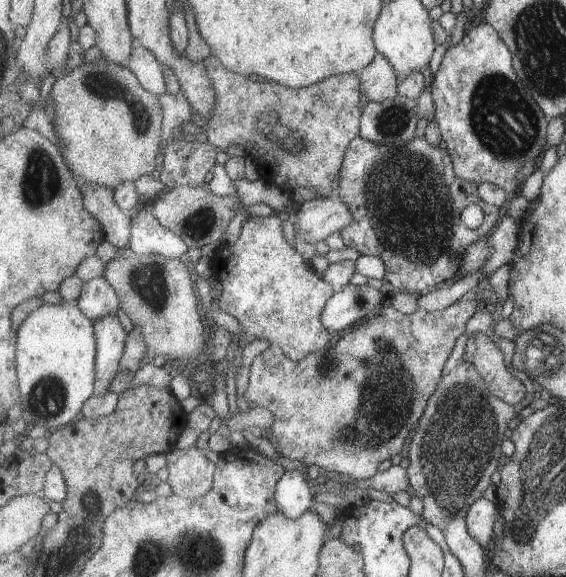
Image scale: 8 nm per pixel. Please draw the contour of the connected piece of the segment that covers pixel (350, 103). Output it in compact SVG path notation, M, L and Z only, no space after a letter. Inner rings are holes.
M211 54L202 61L214 84L216 101L210 121L206 124L207 140L219 150L224 151L231 144L239 144L259 166L260 178L283 187L286 191L293 188L316 190L317 196L328 197L333 190L335 178L340 176L347 149L354 138L360 136L360 126L364 108L361 107L361 80L359 74L341 73L327 77L317 84L296 89L279 83L244 77L225 68L215 55Z

